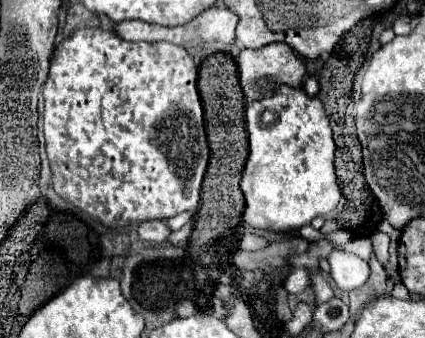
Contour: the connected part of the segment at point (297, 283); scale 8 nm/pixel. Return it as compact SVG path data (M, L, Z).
M293 268L284 281L284 288L288 293L299 294L309 285L306 268Z

